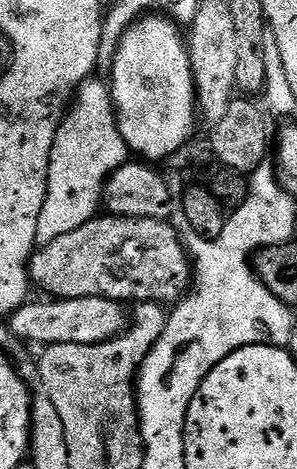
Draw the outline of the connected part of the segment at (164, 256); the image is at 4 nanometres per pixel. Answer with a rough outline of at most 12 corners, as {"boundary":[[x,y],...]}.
{"boundary":[[103,214],[39,246],[56,299],[174,305],[190,259],[166,219]]}

